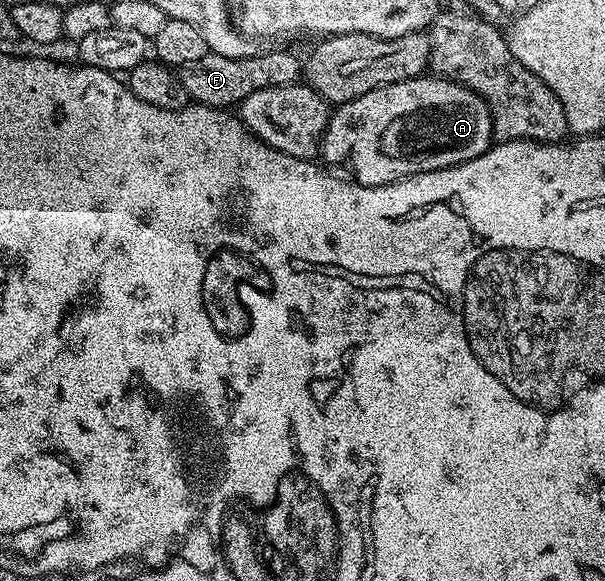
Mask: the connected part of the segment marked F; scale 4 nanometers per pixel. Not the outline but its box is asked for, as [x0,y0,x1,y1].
[177,49,301,110]

